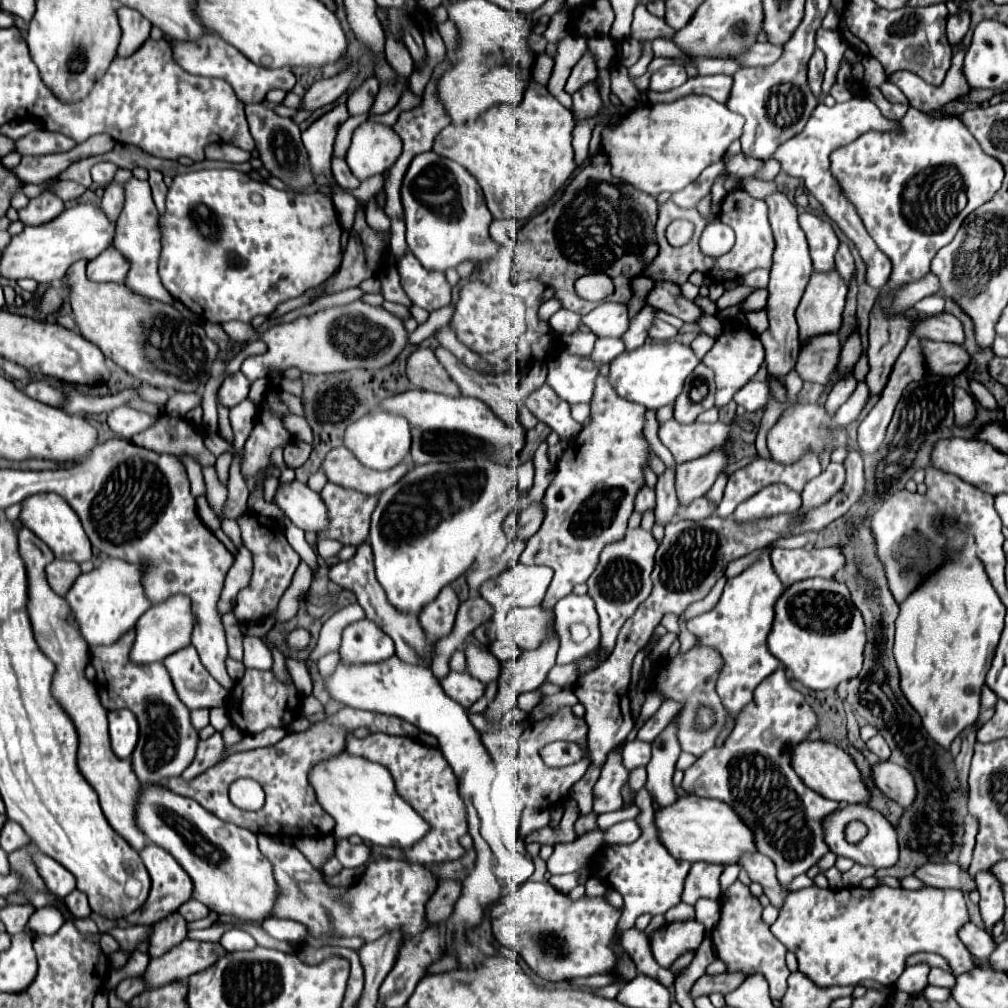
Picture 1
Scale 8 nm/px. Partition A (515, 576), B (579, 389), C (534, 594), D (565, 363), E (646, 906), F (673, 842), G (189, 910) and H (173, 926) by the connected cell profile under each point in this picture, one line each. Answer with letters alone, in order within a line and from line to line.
A C
B D
E
F
G
H

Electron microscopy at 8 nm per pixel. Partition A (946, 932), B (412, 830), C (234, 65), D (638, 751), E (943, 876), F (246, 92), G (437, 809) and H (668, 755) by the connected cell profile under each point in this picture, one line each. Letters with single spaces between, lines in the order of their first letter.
A
B
C F
D
E
G
H

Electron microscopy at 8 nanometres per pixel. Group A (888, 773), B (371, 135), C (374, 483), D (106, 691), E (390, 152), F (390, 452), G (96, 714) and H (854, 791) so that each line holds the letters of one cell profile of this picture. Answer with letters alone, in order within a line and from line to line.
A
B E
C
D
F
G
H

